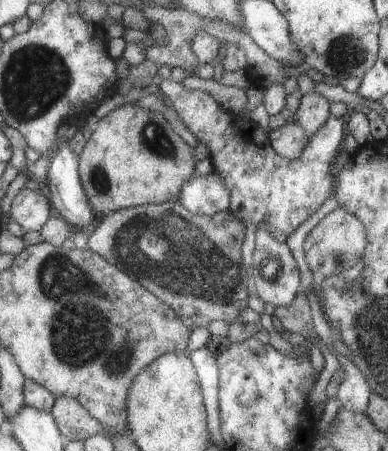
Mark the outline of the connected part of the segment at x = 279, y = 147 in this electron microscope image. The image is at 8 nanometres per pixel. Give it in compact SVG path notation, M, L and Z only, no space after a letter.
M298 122L286 123L269 134L271 148L288 161L296 161L304 153L309 142L308 134Z

